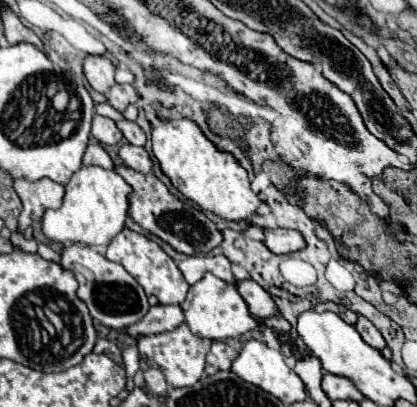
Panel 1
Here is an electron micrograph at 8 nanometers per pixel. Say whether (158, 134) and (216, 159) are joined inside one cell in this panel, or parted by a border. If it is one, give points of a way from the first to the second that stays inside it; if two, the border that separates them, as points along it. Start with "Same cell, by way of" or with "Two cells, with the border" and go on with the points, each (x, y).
Same cell, by way of (170, 138)

